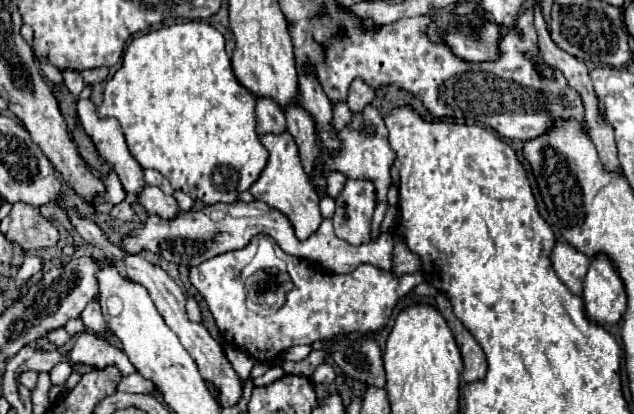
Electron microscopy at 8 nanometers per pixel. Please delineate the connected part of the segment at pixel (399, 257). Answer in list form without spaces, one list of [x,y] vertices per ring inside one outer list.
[[[394,237],[394,263],[396,263],[396,271],[394,275],[404,275],[404,273],[414,273],[416,269],[422,267],[422,261],[416,253],[412,253],[408,249],[408,245],[404,243],[402,237]]]

